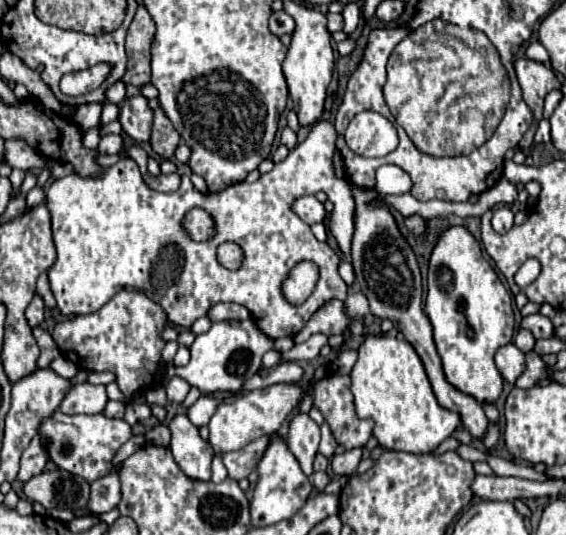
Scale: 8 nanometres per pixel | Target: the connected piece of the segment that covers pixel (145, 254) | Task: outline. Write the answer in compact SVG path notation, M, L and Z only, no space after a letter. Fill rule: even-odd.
M319 120L317 124L311 126L309 136L301 144L297 144L297 148L291 150L283 162L275 164L275 168L269 174L263 174L253 184L239 182L215 194L201 194L193 190L193 184L187 176L183 176L181 188L177 192L173 194L155 192L141 178L137 162L129 158L119 160L117 164L113 164L99 176L71 174L71 176L55 180L49 186L45 198L51 212L53 242L57 248L57 260L49 268L49 282L57 300L57 308L67 316L91 314L91 312L97 312L101 306L105 306L123 288L137 288L147 298L161 304L163 310L167 312L167 320L179 328L191 328L191 324L203 314L207 314L217 302L237 302L237 304L243 304L253 314L255 324L269 338L295 336L309 322L313 312L321 308L321 304L335 298L345 300L349 294L349 288L337 270L341 262L339 254L327 242L319 242L313 236L309 224L301 222L301 218L291 208L293 200L301 196L325 192L331 200L335 200L333 204L337 212L337 214L331 214L331 234L337 238L341 250L345 252L349 250L353 230L355 230L355 212L353 212L355 200L349 190L349 182L341 182L339 176L335 174L335 168L333 168L335 140L337 140L335 126L329 120ZM193 208L203 208L215 220L217 230L205 242L191 240L191 236L183 230L183 218ZM221 242L235 242L243 250L245 260L241 262L237 270L229 270L219 264L215 250ZM305 260L317 264L319 278L317 278L313 294L303 304L293 306L283 296L281 286L287 280L289 272L299 262L305 262Z

